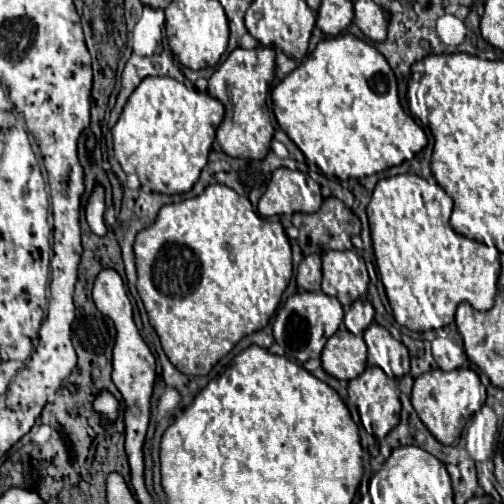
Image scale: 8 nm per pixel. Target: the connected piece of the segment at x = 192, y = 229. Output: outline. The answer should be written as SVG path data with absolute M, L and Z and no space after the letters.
M221 184L207 186L201 196L195 196L191 200L163 206L159 210L159 214L157 214L157 220L149 228L145 228L143 232L137 234L133 248L135 248L135 256L137 256L137 292L139 292L139 296L141 296L143 304L145 304L145 310L147 310L147 316L149 316L149 324L155 328L155 332L157 332L157 336L161 340L161 348L167 354L167 358L171 360L171 364L179 372L189 374L189 376L205 376L205 374L209 374L211 368L223 356L227 356L243 336L249 336L249 334L253 334L257 330L265 328L269 318L275 314L275 310L277 310L277 306L281 302L283 290L287 288L287 284L291 280L291 274L293 274L291 246L289 246L289 238L287 238L281 222L259 216L253 210L253 206L251 206L247 196L241 196L235 190L231 190L227 186L221 186Z

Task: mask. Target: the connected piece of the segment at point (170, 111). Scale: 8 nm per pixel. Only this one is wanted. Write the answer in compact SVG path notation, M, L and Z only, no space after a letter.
M149 76L147 80L143 80L127 100L119 122L113 126L114 157L126 173L127 183L130 185L137 183L139 176L141 186L147 186L159 194L189 192L193 184L199 180L203 166L207 164L207 156L215 140L215 130L221 124L223 114L225 110L219 100L211 98L209 94L189 90L185 84L173 78Z

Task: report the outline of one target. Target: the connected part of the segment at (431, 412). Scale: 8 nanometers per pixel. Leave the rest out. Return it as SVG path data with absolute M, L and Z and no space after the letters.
M457 368L451 372L431 370L415 380L411 402L427 430L441 444L453 444L461 436L465 422L485 404L485 386L471 368Z

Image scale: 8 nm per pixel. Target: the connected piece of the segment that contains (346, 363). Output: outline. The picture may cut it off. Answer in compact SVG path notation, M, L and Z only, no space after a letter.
M339 328L327 340L321 362L323 370L337 380L353 380L367 364L367 346L361 336L347 332L347 328Z

